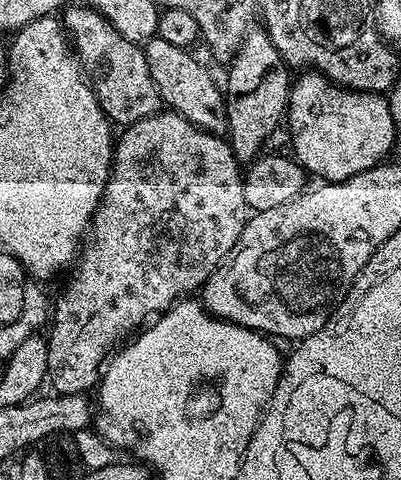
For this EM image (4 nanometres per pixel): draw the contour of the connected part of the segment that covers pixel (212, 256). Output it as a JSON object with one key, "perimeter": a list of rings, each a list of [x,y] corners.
{"perimeter":[[[170,110],[154,112],[149,118],[141,118],[135,124],[126,125],[122,132],[123,137],[120,140],[118,137],[113,148],[111,172],[107,176],[103,197],[91,220],[91,227],[80,247],[79,255],[70,269],[71,281],[64,286],[63,293],[55,300],[55,321],[52,322],[51,332],[49,331],[47,336],[47,349],[49,350],[47,378],[50,391],[61,396],[78,392],[90,393],[98,385],[101,379],[101,369],[116,351],[117,346],[122,345],[132,334],[138,333],[148,318],[154,318],[166,312],[178,301],[198,293],[206,284],[207,279],[230,256],[237,238],[241,238],[241,230],[249,219],[241,175],[241,162],[235,157],[230,143],[223,136],[215,136],[212,132],[198,128],[193,122],[189,122],[185,117],[178,116],[176,112]]]}

